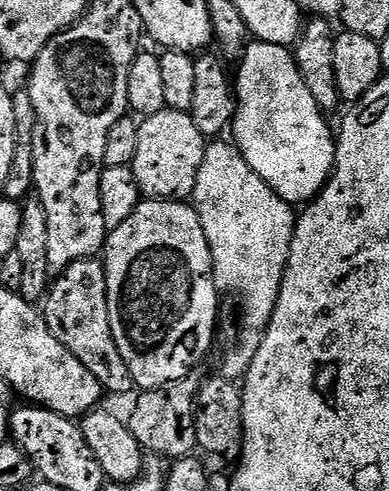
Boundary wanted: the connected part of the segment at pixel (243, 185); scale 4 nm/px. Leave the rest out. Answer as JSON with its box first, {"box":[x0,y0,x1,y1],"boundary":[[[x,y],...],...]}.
{"box":[192,141,296,380],"boundary":[[[211,141],[206,147],[192,205],[200,216],[204,236],[210,241],[214,282],[223,295],[231,294],[238,301],[238,310],[242,313],[239,346],[223,360],[220,374],[223,378],[242,380],[278,303],[294,239],[296,210],[244,161],[237,146],[222,141]]]}

